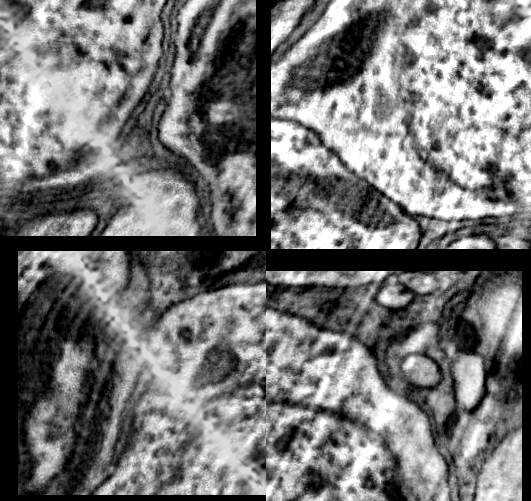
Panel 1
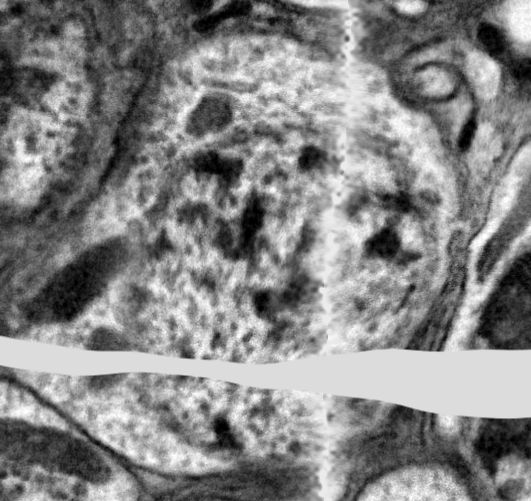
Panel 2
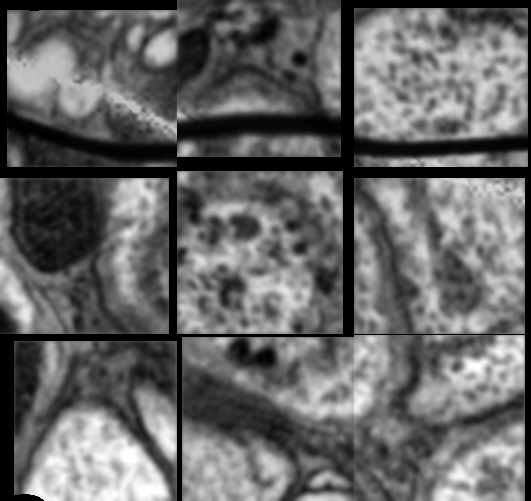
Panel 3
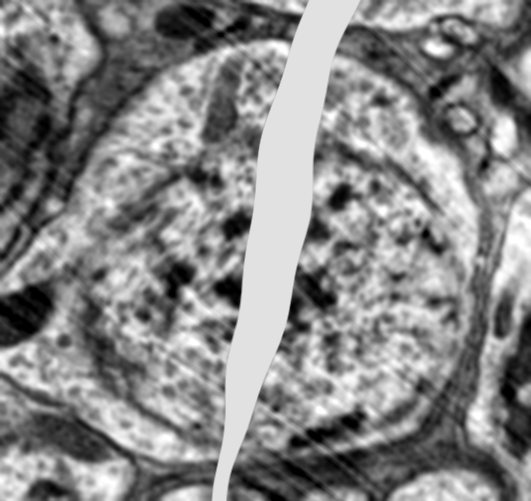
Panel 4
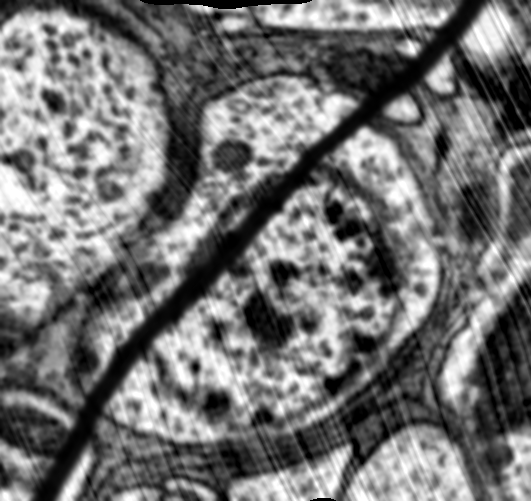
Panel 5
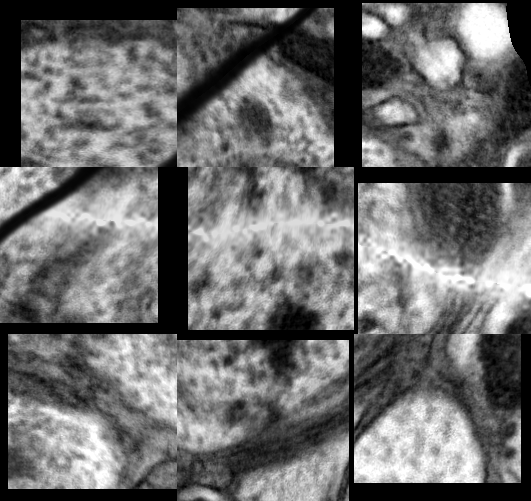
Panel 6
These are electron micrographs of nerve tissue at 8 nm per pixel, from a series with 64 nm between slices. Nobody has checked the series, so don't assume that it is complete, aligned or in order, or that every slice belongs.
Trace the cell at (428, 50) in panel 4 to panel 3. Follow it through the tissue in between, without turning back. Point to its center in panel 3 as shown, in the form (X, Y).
(171, 45)

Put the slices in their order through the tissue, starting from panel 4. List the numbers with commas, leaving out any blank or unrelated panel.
4, 1, 2, 5, 6, 3

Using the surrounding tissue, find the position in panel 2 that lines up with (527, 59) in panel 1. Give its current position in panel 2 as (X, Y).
(257, 303)

